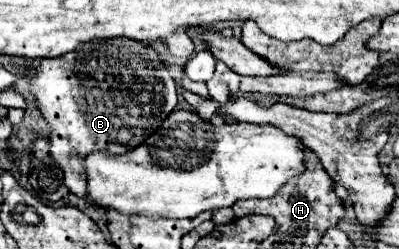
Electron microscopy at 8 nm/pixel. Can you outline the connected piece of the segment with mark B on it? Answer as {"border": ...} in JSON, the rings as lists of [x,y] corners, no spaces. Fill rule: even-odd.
{"border":[[[106,39],[106,41],[96,41],[96,43],[80,43],[80,47],[76,51],[70,51],[68,55],[60,55],[60,57],[52,57],[52,59],[36,59],[36,61],[16,61],[18,67],[26,67],[26,69],[34,69],[34,77],[30,79],[30,93],[36,99],[38,111],[44,117],[44,121],[50,127],[50,157],[62,167],[64,171],[64,183],[66,187],[78,195],[80,199],[88,199],[86,193],[86,175],[84,175],[84,159],[88,157],[88,153],[92,151],[108,151],[108,153],[128,153],[132,147],[138,147],[144,143],[144,139],[148,135],[152,135],[152,131],[156,131],[156,127],[160,127],[160,123],[174,111],[176,107],[176,87],[174,87],[174,79],[170,77],[168,69],[164,67],[160,55],[156,53],[156,49],[150,43],[136,43],[134,39]]]}

